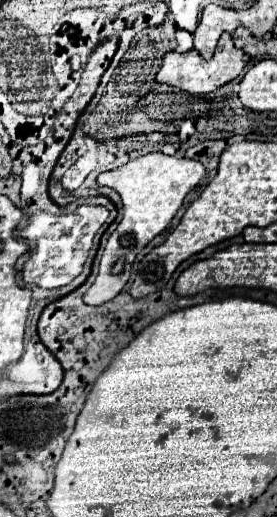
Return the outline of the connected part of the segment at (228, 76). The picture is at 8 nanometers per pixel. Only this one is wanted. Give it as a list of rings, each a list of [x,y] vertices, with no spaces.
[[[223,33],[219,43],[217,43],[215,55],[209,61],[205,61],[195,49],[187,51],[187,53],[177,53],[177,51],[165,53],[163,65],[157,71],[155,79],[157,79],[157,83],[177,87],[177,89],[181,89],[185,93],[191,93],[191,95],[205,95],[205,93],[211,93],[211,91],[219,89],[221,85],[233,81],[243,71],[243,67],[245,67],[245,53],[233,45],[231,33]]]

